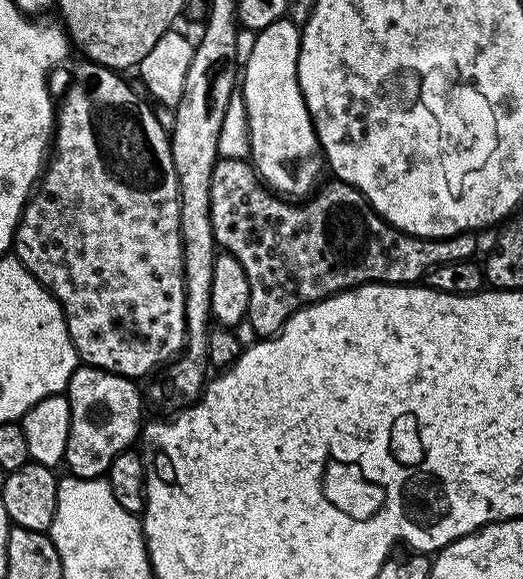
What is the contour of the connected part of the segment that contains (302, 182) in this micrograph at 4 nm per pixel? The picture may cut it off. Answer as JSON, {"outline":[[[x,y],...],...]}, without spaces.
{"outline":[[[285,16],[274,20],[272,24],[267,24],[266,28],[262,28],[253,37],[256,39],[253,40],[252,47],[248,50],[248,59],[245,62],[243,59],[242,62],[242,90],[244,86],[242,97],[244,113],[248,120],[246,138],[252,141],[250,161],[257,175],[281,196],[296,196],[292,194],[304,196],[317,185],[316,177],[320,174],[320,166],[322,170],[322,151],[298,84],[298,52],[302,30],[290,19],[291,17]]]}

